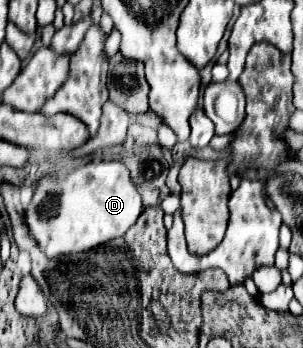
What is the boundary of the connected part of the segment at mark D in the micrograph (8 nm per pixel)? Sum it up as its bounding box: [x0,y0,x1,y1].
[25,160,143,256]

